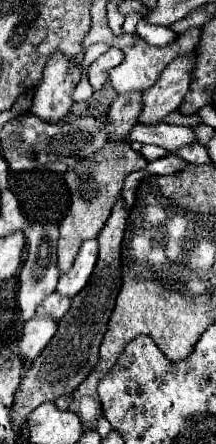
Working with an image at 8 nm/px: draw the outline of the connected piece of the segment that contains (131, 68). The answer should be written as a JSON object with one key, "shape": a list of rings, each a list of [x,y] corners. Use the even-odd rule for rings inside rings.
{"shape":[[[193,27],[193,29],[189,29],[189,31],[181,33],[181,35],[177,35],[175,37],[175,45],[167,45],[167,49],[159,49],[159,47],[147,45],[143,39],[139,39],[135,45],[131,45],[129,49],[125,49],[123,63],[117,65],[117,67],[113,67],[109,71],[109,79],[111,79],[113,89],[117,93],[129,93],[129,91],[139,91],[139,87],[151,87],[159,79],[161,71],[171,63],[171,59],[177,59],[179,55],[187,55],[193,49],[193,47],[187,49],[187,41],[193,47],[197,45],[197,41],[199,41],[199,29],[197,27]]]}

